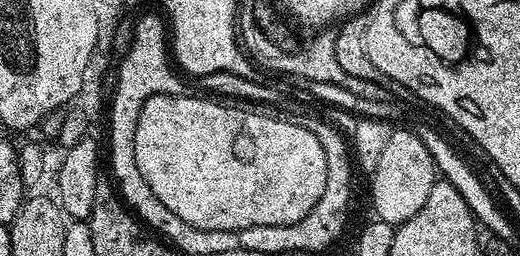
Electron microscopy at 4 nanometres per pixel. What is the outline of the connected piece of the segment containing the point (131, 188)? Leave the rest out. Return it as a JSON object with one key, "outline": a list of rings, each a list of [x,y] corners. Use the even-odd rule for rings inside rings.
{"outline":[[[145,16],[134,26],[133,41],[121,60],[121,69],[117,72],[117,89],[113,92],[113,105],[109,108],[109,148],[113,151],[112,179],[121,199],[153,230],[157,230],[161,224],[163,209],[159,198],[155,198],[155,190],[147,186],[143,174],[139,174],[139,166],[135,166],[135,128],[139,122],[141,107],[143,102],[147,102],[147,98],[162,94],[184,96],[187,92],[184,82],[180,80],[182,77],[171,63],[171,44],[167,39],[166,21],[158,16]]]}

